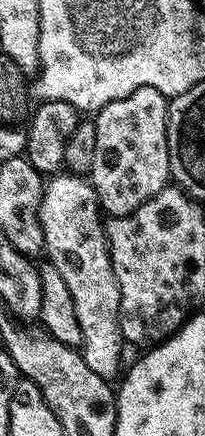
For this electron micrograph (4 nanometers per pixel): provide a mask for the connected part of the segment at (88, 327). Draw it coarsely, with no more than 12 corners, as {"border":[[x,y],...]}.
{"border":[[45,183],[47,263],[74,298],[86,366],[121,375],[120,287],[96,192]]}

